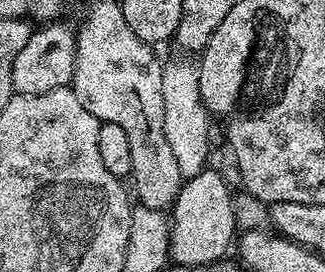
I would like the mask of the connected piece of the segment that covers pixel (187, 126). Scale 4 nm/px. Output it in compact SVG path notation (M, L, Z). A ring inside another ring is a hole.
M189 61L166 64L163 69L163 131L167 135L167 143L171 143L171 151L175 155L175 163L179 163L182 178L191 178L206 168L205 160L209 157L209 121L211 122L211 114L201 104L197 65Z

